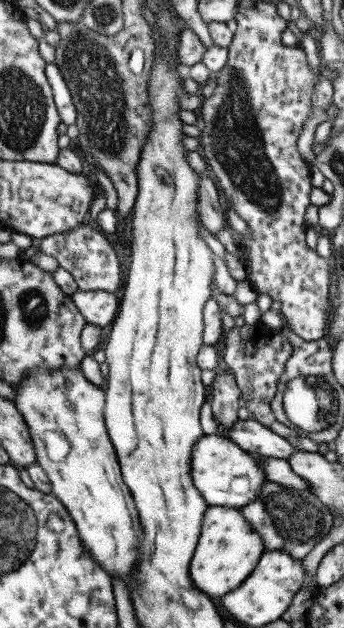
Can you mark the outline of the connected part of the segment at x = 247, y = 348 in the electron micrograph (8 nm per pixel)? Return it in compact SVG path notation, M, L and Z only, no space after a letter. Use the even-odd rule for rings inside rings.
M260 320L255 324L243 325L239 328L233 327L225 338L225 351L222 360L227 368L235 375L236 384L240 389L241 405L247 409L249 417L258 421L261 425L268 427L273 433L287 440L294 449L304 452L315 452L319 444L301 435L297 435L291 428L274 420L271 412L270 400L273 398L275 383L291 351L291 344L286 341L278 330L264 326Z

